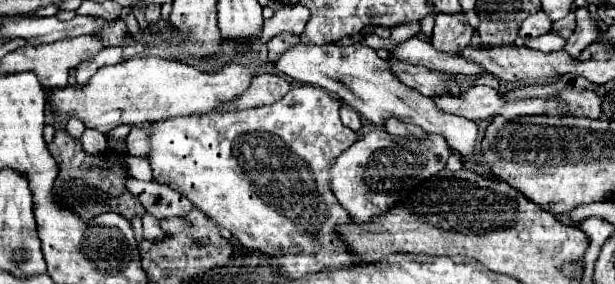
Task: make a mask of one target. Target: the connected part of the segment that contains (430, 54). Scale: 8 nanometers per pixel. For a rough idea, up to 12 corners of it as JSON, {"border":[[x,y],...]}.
{"border":[[418,37],[396,43],[388,53],[452,75],[482,73],[478,63],[440,53]]}

